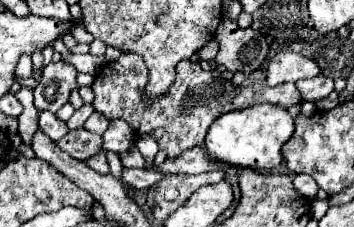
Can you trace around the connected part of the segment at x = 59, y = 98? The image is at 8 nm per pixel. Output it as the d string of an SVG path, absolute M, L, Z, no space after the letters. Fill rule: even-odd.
M60 61L60 63L50 63L44 67L42 71L42 79L38 83L38 87L34 89L34 105L38 111L58 111L70 97L70 91L76 89L76 69L74 65L66 63L66 61Z

